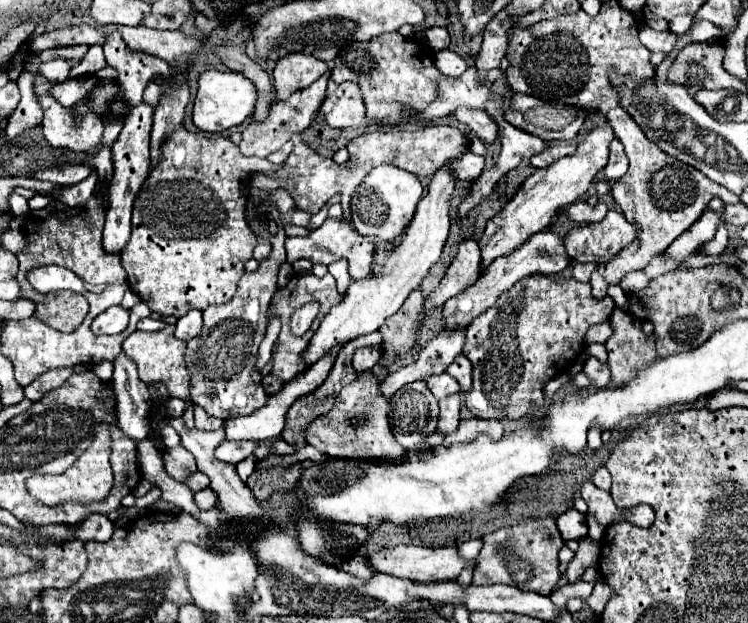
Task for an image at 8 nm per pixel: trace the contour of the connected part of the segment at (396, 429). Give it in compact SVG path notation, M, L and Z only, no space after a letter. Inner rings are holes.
M417 380L397 390L389 406L391 432L405 450L417 450L437 430L437 398L425 382Z

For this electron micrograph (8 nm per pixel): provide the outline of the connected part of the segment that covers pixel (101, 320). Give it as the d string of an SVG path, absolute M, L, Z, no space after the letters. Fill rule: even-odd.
M111 306L93 320L91 330L93 334L119 334L127 328L127 324L129 324L129 310L125 310L123 306Z

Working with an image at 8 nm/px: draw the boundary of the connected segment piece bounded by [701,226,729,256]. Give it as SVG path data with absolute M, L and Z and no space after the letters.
M719 226L719 230L717 230L715 238L713 238L711 242L707 242L701 250L703 250L703 254L709 254L709 256L719 256L719 254L725 250L727 242L729 242L729 236L727 236L727 226Z

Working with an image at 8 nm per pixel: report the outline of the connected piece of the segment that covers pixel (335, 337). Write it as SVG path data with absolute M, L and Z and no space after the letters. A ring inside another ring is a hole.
M445 164L443 170L437 170L437 174L429 186L427 196L417 204L415 216L413 216L409 228L405 230L401 244L387 258L383 274L373 276L369 280L351 282L347 292L343 294L343 300L337 306L333 306L329 310L329 314L323 318L321 326L317 328L317 332L313 334L313 338L309 340L307 348L301 354L303 364L307 368L313 366L323 356L327 356L329 350L345 346L347 342L351 342L363 334L371 334L371 332L379 330L379 326L385 322L385 318L393 316L403 306L405 298L415 288L419 288L421 280L427 276L429 268L439 260L441 250L445 246L449 226L451 226L449 200L453 196L453 190L455 190L455 180L449 174L447 164Z

